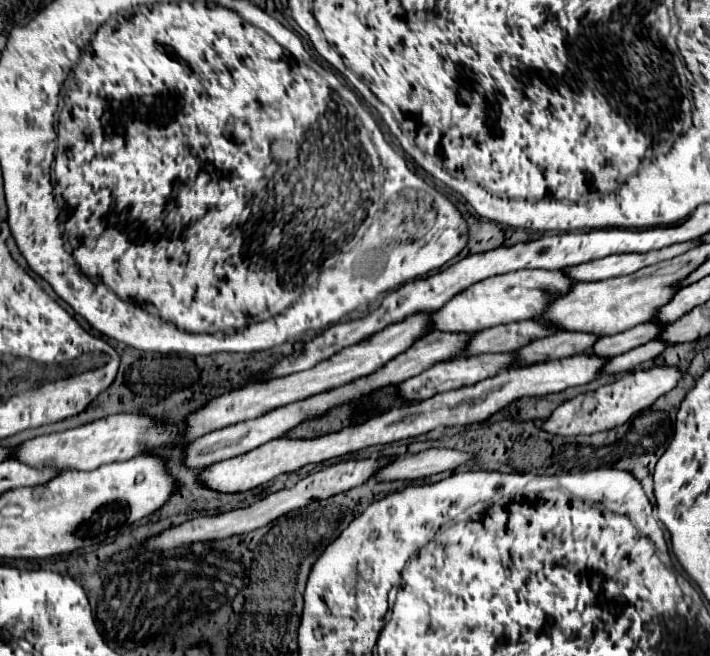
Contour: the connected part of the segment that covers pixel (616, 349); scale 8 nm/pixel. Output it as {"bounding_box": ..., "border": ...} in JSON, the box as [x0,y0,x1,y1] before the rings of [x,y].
{"bounding_box":[587,323,663,357],"border":[[[641,323],[633,329],[627,329],[619,335],[611,335],[611,337],[601,337],[595,341],[595,347],[591,347],[587,353],[593,353],[593,355],[609,355],[615,357],[615,355],[621,355],[621,353],[627,353],[631,351],[633,347],[639,347],[651,339],[655,339],[659,335],[663,327],[657,325],[657,323]]]}

